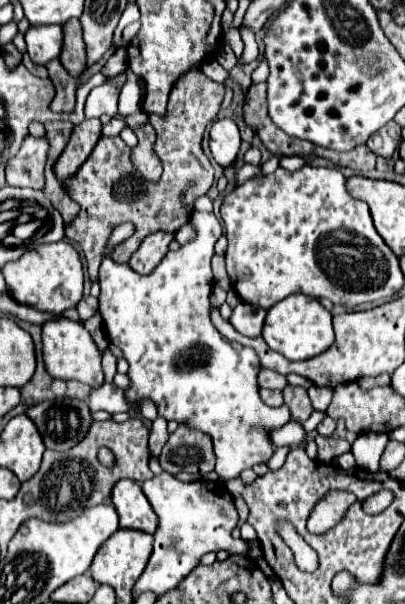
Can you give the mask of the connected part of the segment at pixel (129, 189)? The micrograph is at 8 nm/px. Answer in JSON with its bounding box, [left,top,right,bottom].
[63,71,225,281]

